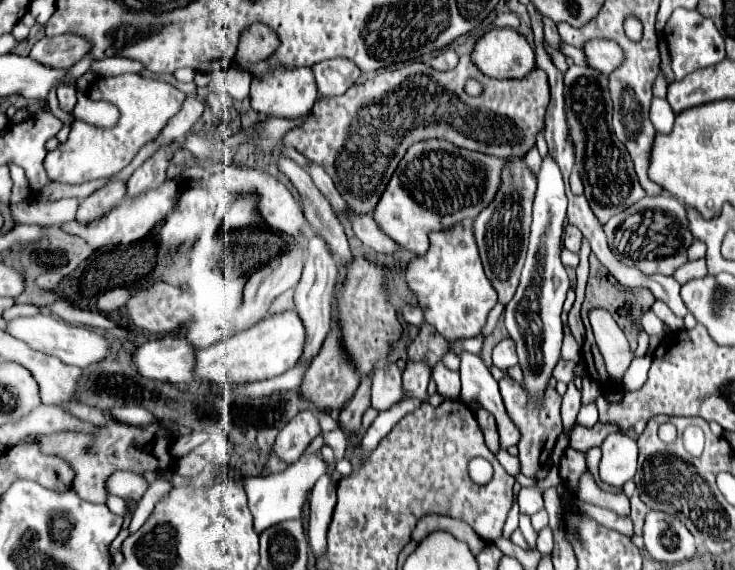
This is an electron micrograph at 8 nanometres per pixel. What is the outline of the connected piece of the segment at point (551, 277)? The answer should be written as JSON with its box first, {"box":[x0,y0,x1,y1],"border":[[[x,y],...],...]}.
{"box":[505,155,569,403],"border":[[[545,155],[537,175],[537,193],[533,203],[533,225],[531,225],[527,261],[523,267],[517,293],[505,307],[505,327],[509,331],[509,337],[517,343],[519,365],[523,369],[521,385],[529,397],[537,399],[537,403],[541,403],[551,379],[551,371],[561,359],[561,339],[563,339],[561,313],[569,289],[567,271],[559,259],[561,235],[565,229],[565,211],[567,211],[567,197],[565,197],[565,185],[561,179],[559,165],[551,155]]]}

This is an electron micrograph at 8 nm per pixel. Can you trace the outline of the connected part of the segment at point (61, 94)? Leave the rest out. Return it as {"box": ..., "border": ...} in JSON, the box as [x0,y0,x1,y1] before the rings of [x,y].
{"box":[57,85,77,113],"border":[[[69,85],[59,87],[59,89],[57,89],[57,99],[59,99],[59,107],[61,107],[61,111],[71,113],[73,107],[75,107],[75,101],[77,101],[77,97],[75,97],[75,89],[69,87]]]}

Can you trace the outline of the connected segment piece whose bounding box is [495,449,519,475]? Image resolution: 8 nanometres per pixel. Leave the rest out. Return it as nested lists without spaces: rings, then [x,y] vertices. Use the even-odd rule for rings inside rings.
[[[505,449],[497,451],[495,457],[497,457],[497,461],[499,461],[511,475],[517,475],[517,473],[519,473],[519,459],[517,459],[517,457],[511,457]]]

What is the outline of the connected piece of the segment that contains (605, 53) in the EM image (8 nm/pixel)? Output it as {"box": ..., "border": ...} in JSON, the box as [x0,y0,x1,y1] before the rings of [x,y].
{"box":[581,39,623,75],"border":[[[591,39],[585,41],[581,45],[581,51],[585,53],[585,61],[587,67],[609,75],[623,57],[623,51],[619,45],[615,45],[615,41],[607,41],[607,39]]]}

